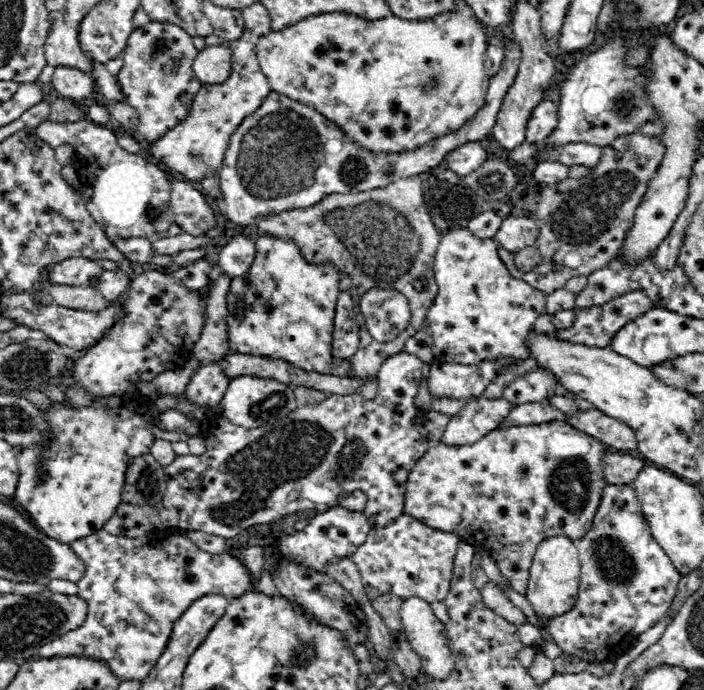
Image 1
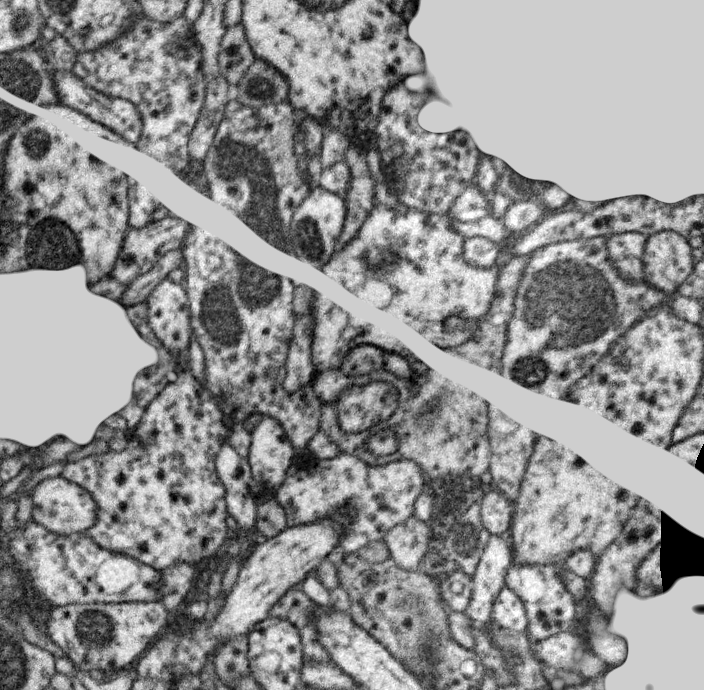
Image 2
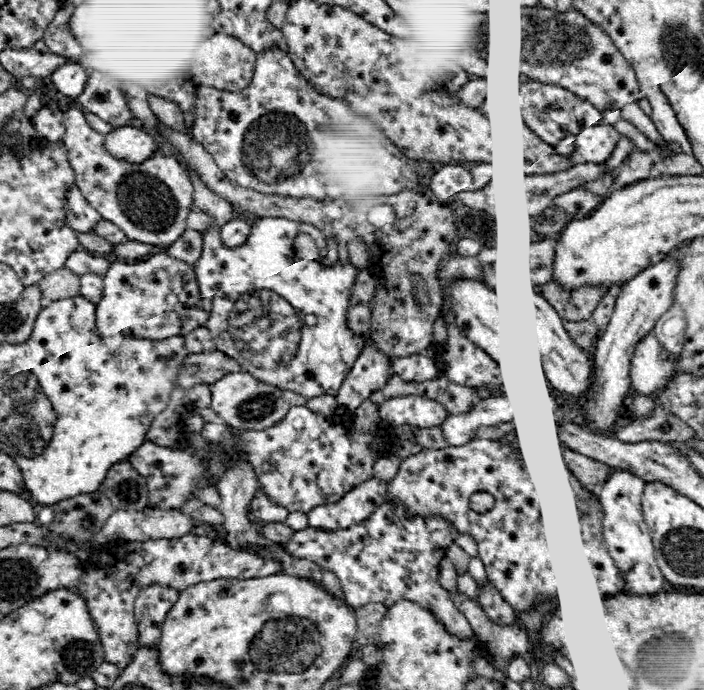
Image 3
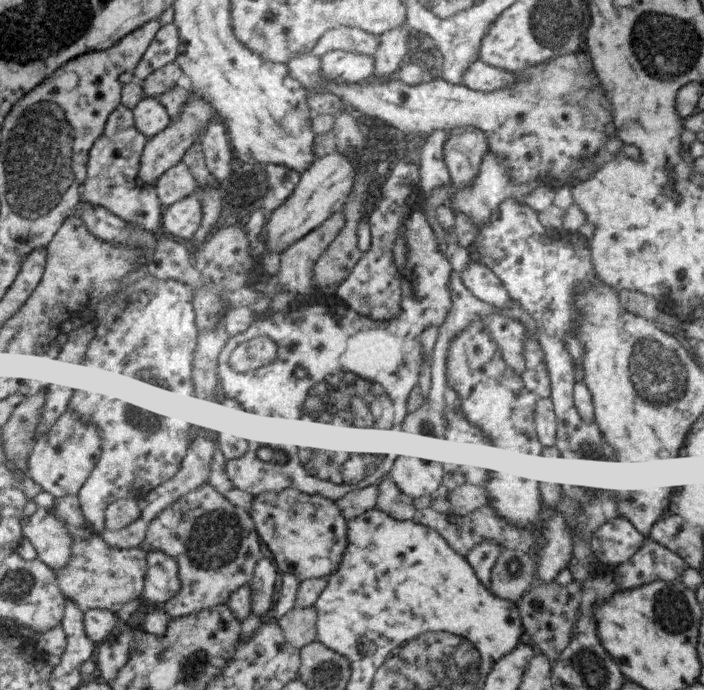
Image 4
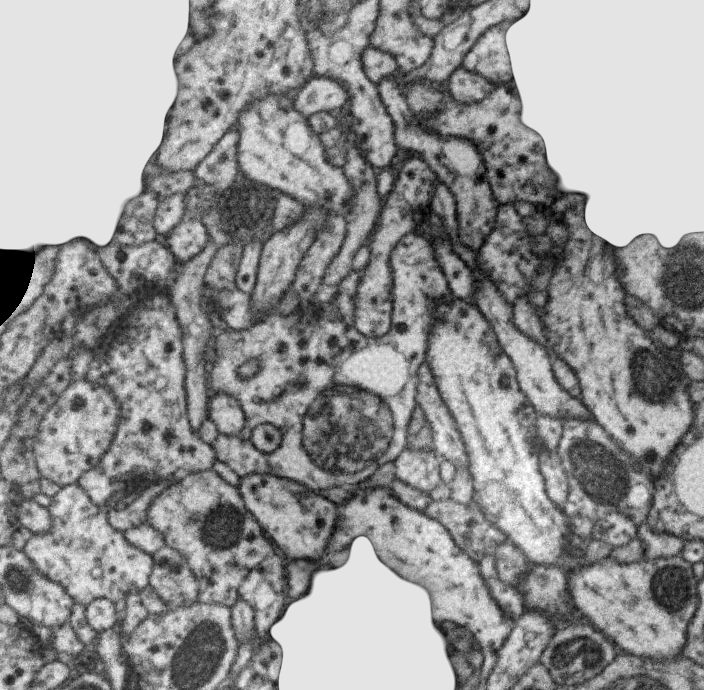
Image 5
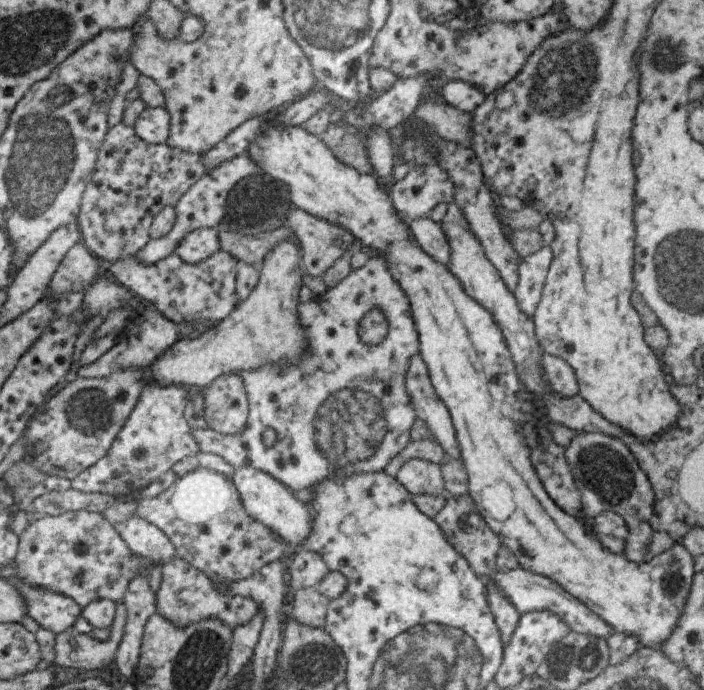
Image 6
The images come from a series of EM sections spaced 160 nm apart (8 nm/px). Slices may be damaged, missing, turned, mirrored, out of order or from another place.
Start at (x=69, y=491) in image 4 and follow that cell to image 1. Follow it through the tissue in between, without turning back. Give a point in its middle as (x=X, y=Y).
(x=213, y=65)

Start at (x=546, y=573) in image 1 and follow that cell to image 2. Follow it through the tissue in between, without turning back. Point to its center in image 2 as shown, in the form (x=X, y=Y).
(x=64, y=507)

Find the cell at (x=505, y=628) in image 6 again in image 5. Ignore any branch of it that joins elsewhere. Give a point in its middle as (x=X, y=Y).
(x=512, y=604)

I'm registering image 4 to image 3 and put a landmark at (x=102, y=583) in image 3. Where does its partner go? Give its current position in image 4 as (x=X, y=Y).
(x=601, y=592)

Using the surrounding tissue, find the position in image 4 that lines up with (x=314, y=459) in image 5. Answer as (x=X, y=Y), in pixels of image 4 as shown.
(x=313, y=469)

